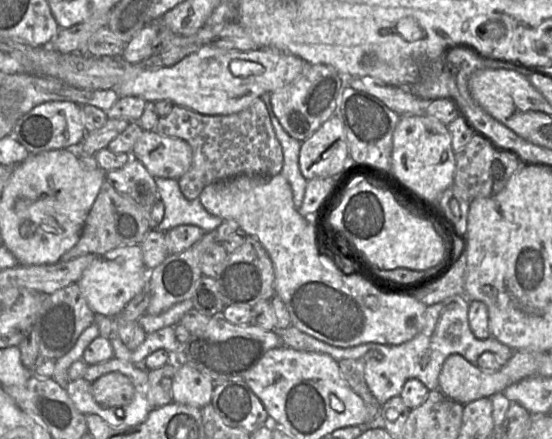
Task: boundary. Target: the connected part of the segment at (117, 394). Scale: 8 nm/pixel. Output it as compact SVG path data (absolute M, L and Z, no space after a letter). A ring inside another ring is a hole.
M110 372L92 382L92 395L100 406L120 407L132 400L134 386L126 375Z

